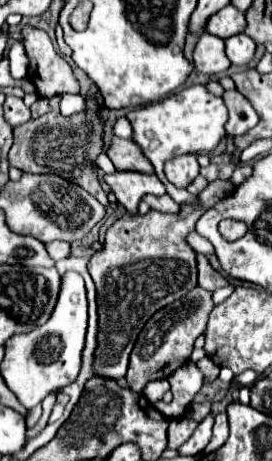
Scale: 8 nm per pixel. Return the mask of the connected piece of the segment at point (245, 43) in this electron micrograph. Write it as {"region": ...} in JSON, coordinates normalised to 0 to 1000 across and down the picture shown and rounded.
{"region":[[[864,74],[827,87],[827,113],[857,143],[901,143],[938,117],[938,91],[908,74]]]}

